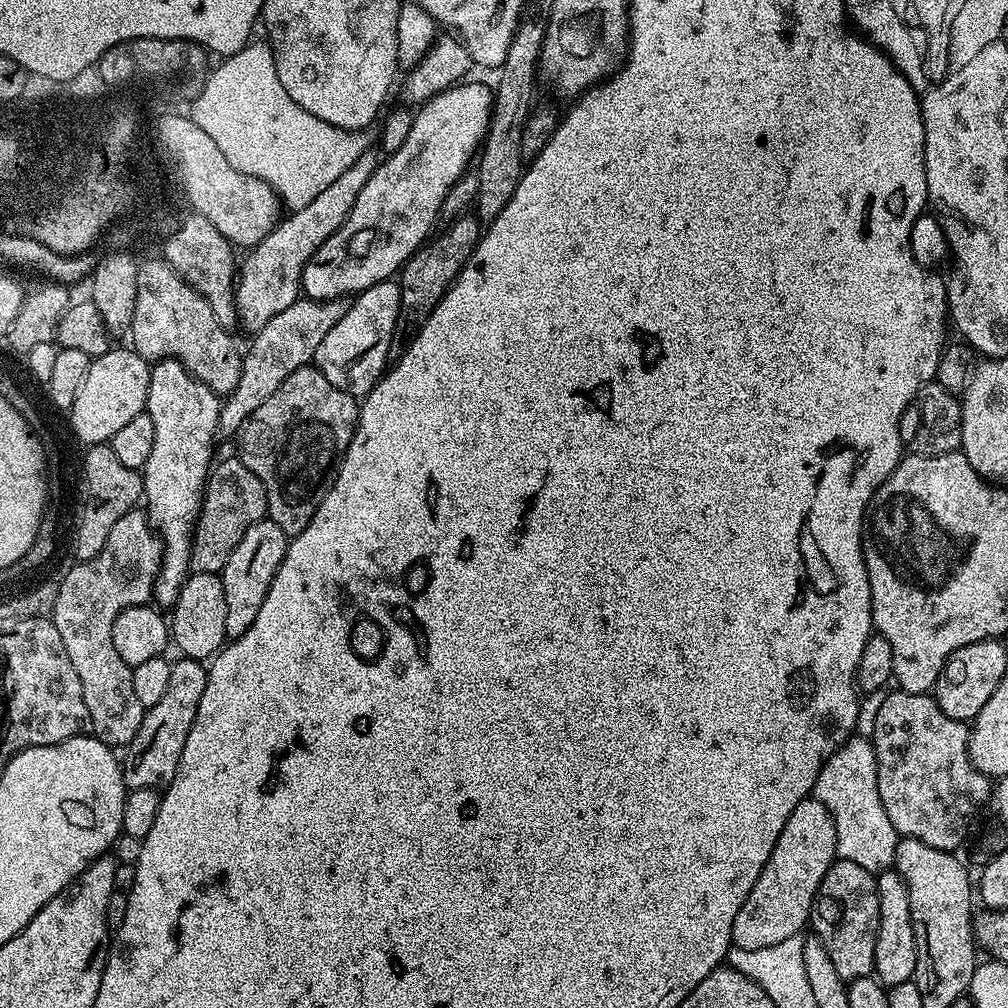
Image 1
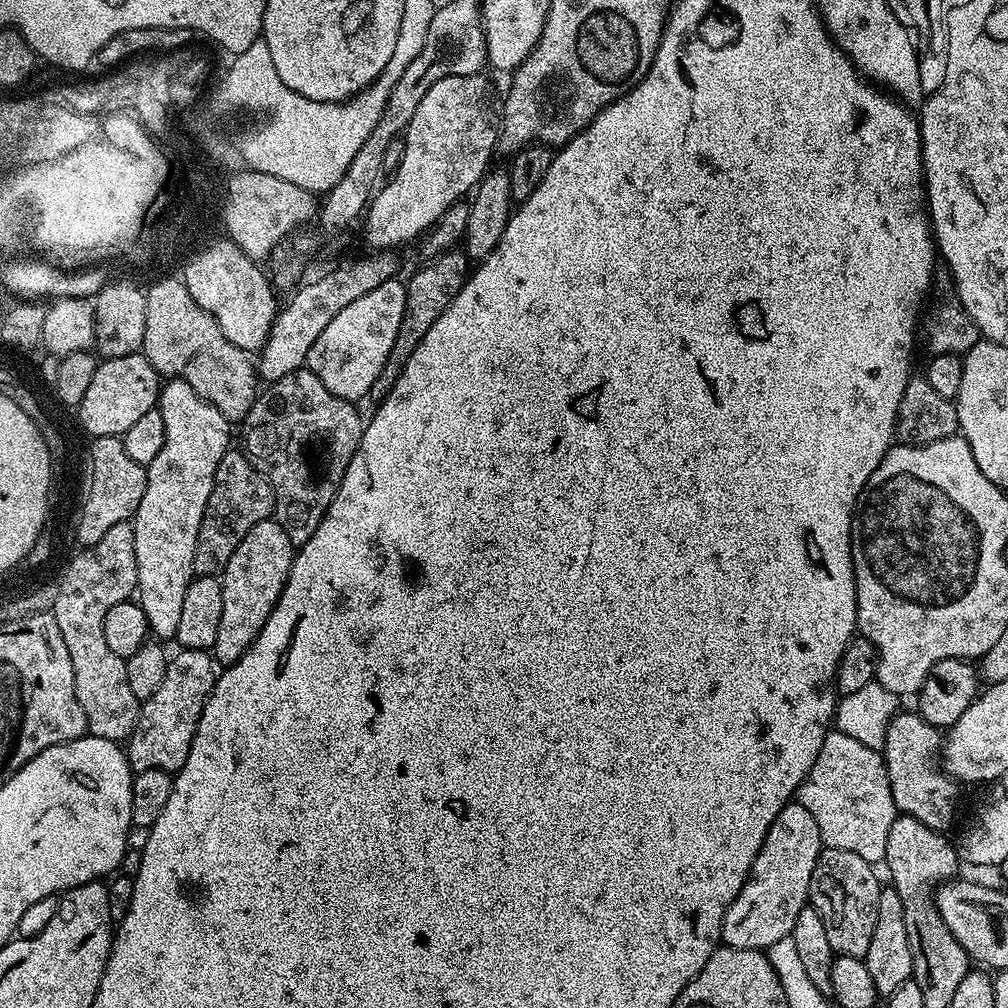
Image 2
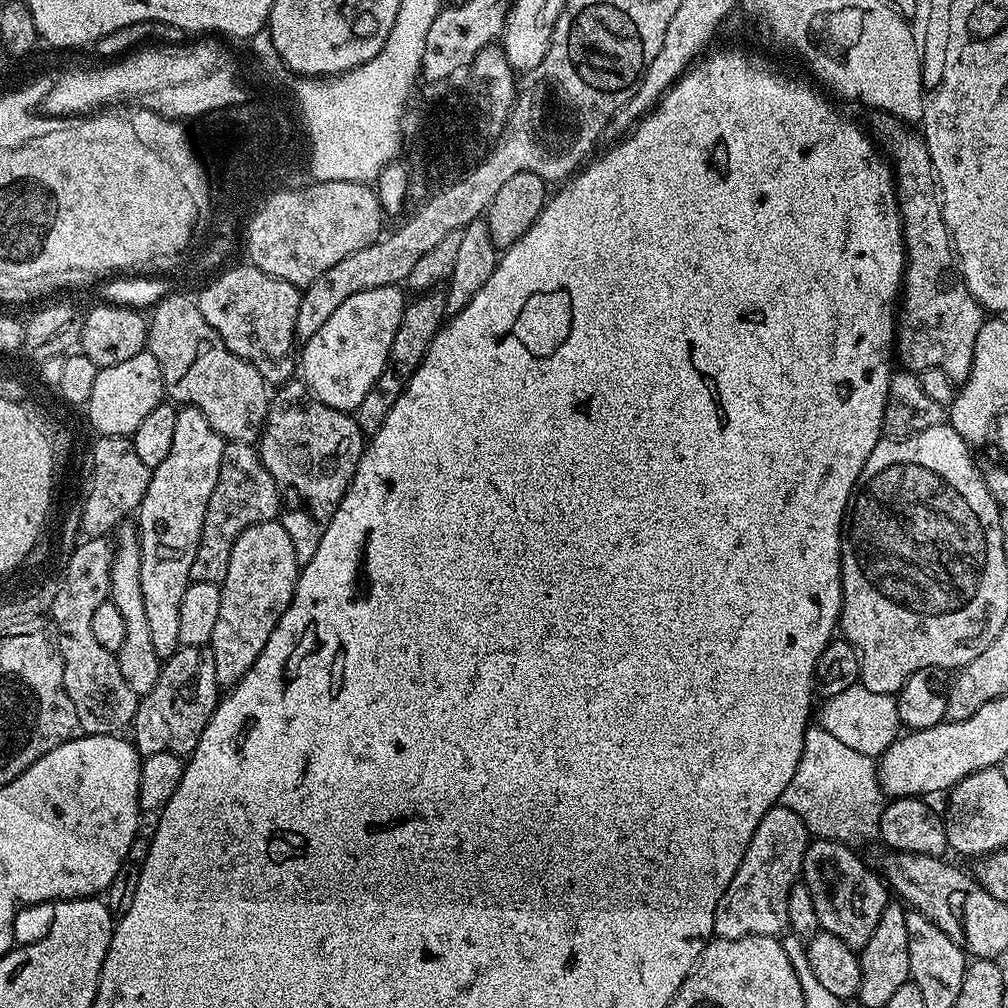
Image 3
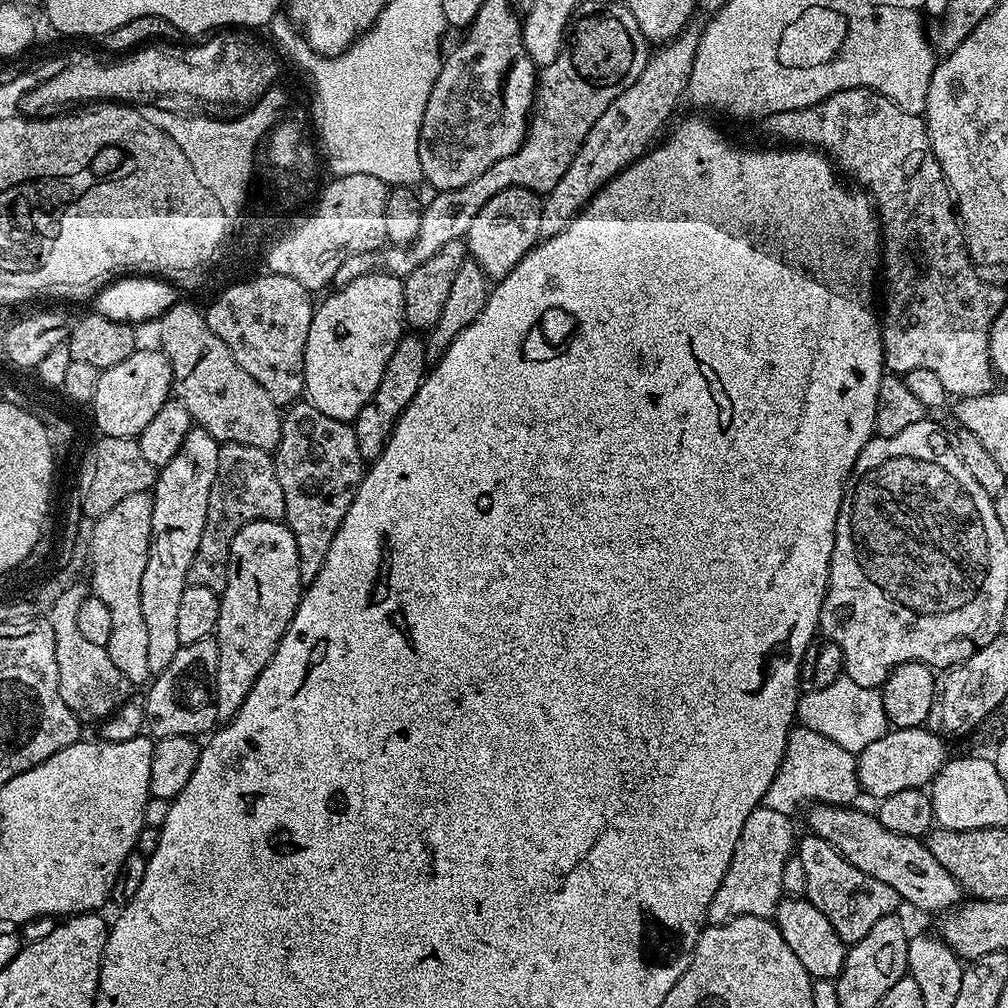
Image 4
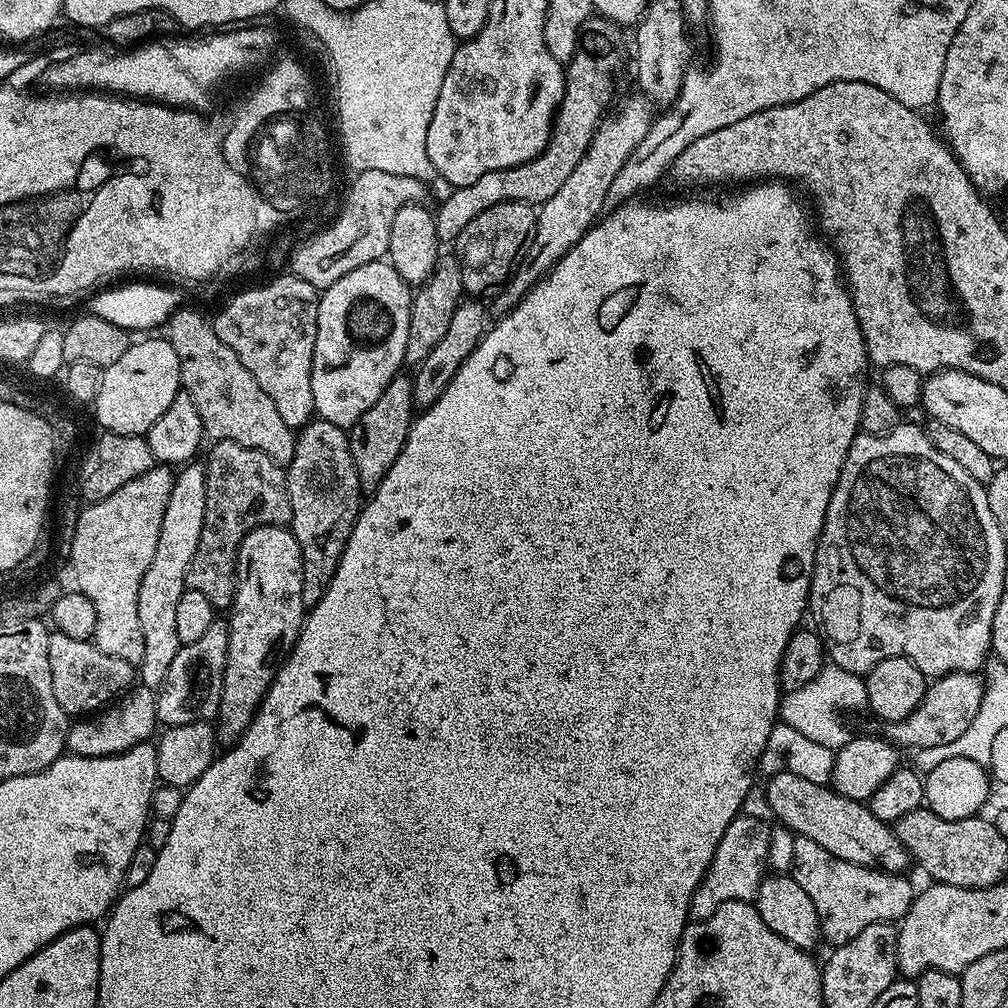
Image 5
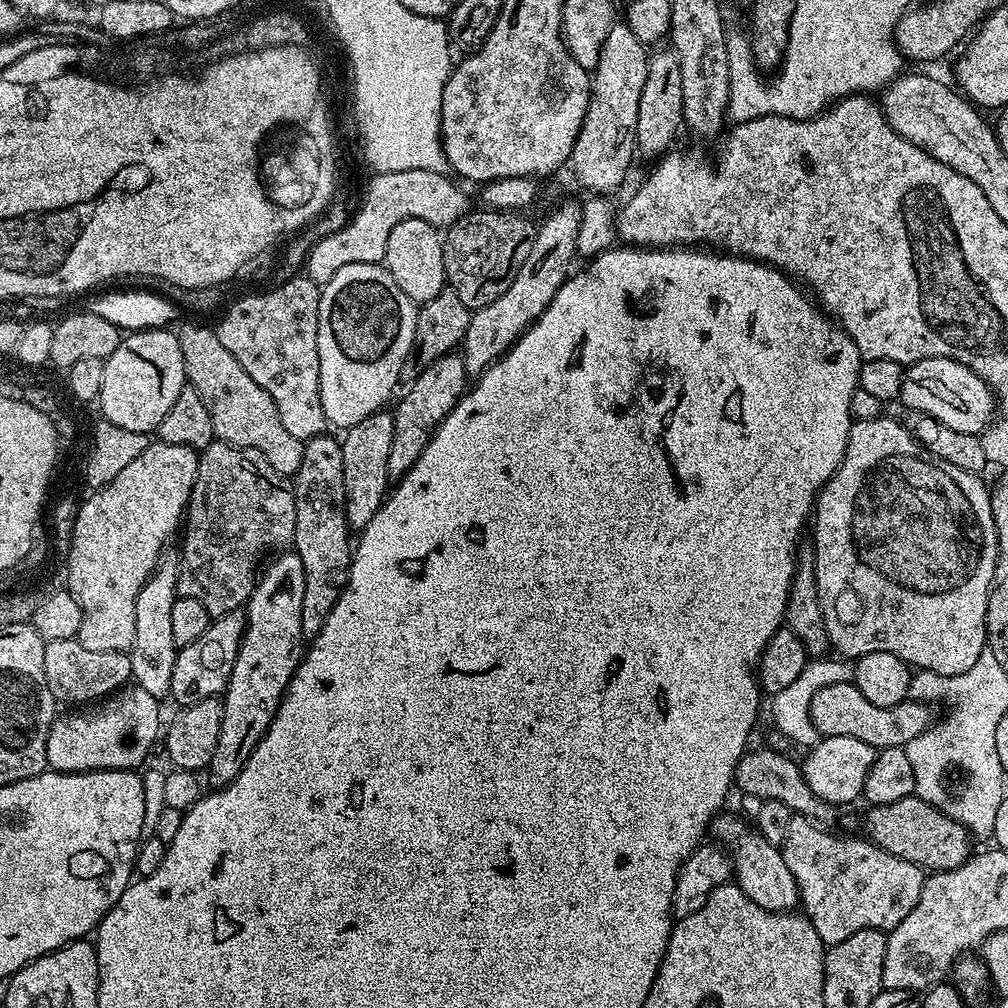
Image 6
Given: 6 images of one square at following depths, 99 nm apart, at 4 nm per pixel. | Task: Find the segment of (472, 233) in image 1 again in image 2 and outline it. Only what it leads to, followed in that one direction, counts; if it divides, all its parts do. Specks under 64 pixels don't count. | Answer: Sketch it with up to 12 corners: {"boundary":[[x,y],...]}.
{"boundary":[[445,250],[407,277],[398,338],[374,378],[384,400],[402,366],[470,275],[468,253]]}

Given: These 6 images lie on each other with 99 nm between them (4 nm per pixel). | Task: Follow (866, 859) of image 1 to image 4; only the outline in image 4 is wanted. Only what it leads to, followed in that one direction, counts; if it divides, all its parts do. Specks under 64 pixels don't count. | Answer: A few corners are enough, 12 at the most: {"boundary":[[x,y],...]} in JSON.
{"boundary":[[796,726],[762,804],[852,806],[856,756]]}

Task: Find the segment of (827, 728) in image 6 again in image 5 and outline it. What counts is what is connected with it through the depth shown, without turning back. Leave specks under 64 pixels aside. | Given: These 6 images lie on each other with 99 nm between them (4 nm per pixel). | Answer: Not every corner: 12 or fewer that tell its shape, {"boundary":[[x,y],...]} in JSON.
{"boundary":[[935,677],[914,714],[885,723],[897,749],[962,738],[982,706],[985,677]]}

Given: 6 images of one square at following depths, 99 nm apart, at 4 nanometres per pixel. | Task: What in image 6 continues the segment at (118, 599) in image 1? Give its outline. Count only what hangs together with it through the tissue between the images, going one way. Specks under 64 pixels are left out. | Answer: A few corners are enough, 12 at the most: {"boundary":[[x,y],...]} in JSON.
{"boundary":[[44,645],[46,686],[88,706],[132,680],[128,652]]}

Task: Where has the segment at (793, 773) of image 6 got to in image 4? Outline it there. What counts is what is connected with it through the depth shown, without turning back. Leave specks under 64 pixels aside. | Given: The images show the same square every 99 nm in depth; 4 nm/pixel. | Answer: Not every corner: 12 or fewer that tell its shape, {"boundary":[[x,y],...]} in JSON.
{"boundary":[[813,804],[811,835],[905,905],[943,914],[959,882],[923,839],[860,806]]}

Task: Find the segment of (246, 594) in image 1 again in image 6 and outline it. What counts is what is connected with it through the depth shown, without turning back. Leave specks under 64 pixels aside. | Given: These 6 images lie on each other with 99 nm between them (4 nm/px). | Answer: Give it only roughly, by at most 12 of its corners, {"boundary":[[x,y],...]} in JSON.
{"boundary":[[302,558],[263,565],[222,693],[213,785],[238,778],[302,659]]}

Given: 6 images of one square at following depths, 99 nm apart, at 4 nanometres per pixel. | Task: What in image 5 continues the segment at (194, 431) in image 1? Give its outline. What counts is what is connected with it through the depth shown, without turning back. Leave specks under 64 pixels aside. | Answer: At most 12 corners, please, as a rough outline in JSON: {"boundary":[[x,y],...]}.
{"boundary":[[175,473],[158,550],[138,586],[138,680],[159,689],[178,654],[176,607],[202,538],[206,474]]}

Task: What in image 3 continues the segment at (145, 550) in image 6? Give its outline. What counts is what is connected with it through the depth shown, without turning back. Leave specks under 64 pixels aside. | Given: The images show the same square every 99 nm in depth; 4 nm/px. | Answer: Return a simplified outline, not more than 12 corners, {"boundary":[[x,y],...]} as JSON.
{"boundary":[[114,536],[110,602],[126,622],[116,652],[126,686],[154,690],[162,657],[142,602],[140,537]]}

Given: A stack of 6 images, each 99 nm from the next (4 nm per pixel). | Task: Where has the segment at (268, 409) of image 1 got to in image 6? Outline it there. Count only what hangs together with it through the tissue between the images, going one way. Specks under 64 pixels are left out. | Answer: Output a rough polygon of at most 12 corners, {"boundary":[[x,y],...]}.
{"boundary":[[305,443],[292,544],[306,574],[302,630],[314,638],[344,593],[342,446]]}

